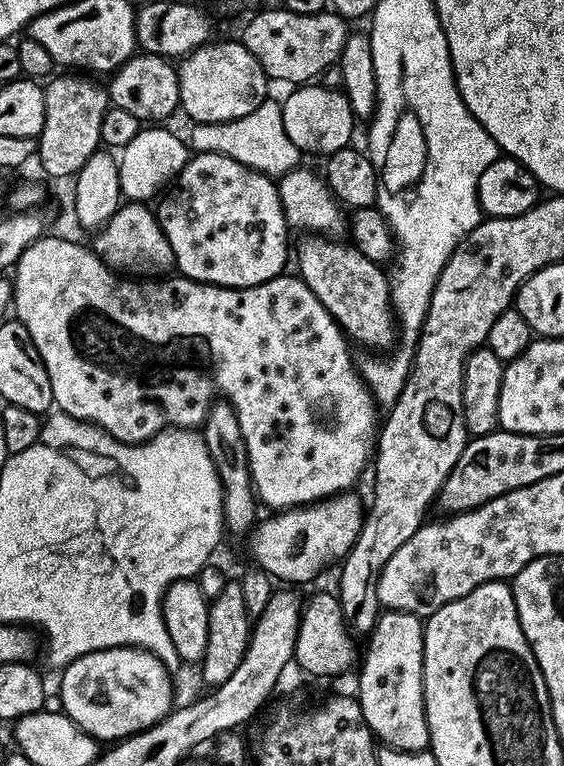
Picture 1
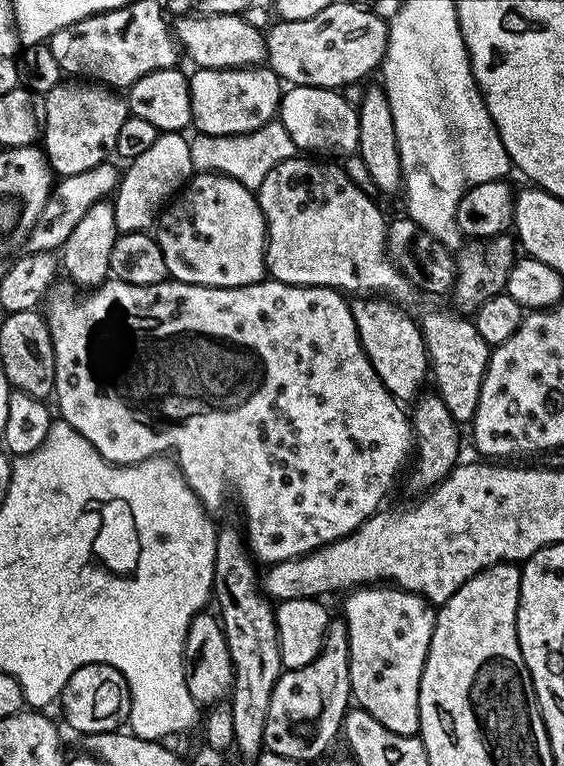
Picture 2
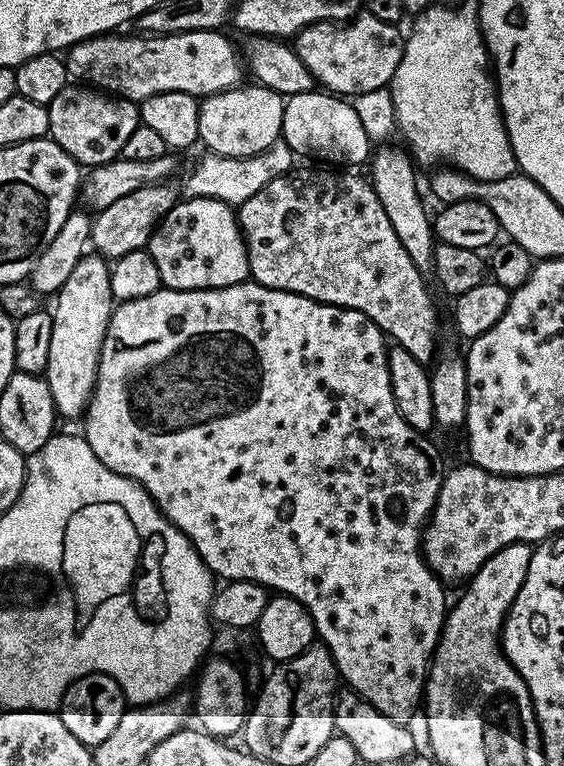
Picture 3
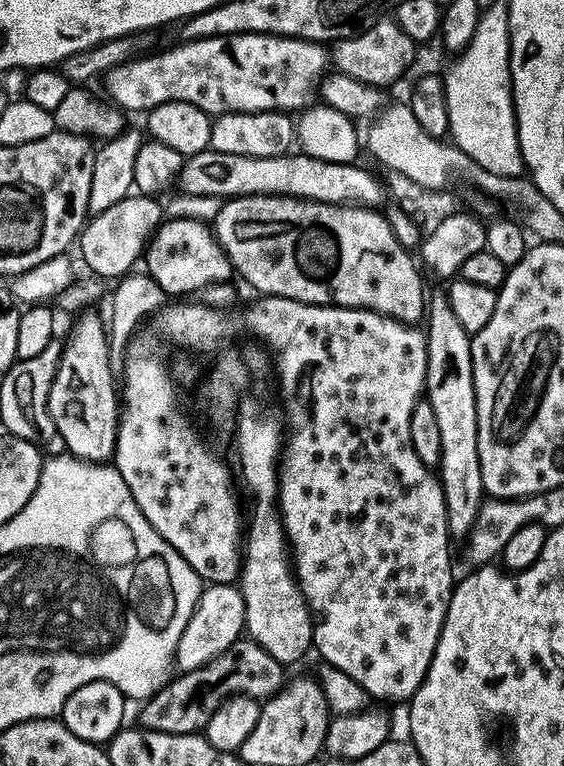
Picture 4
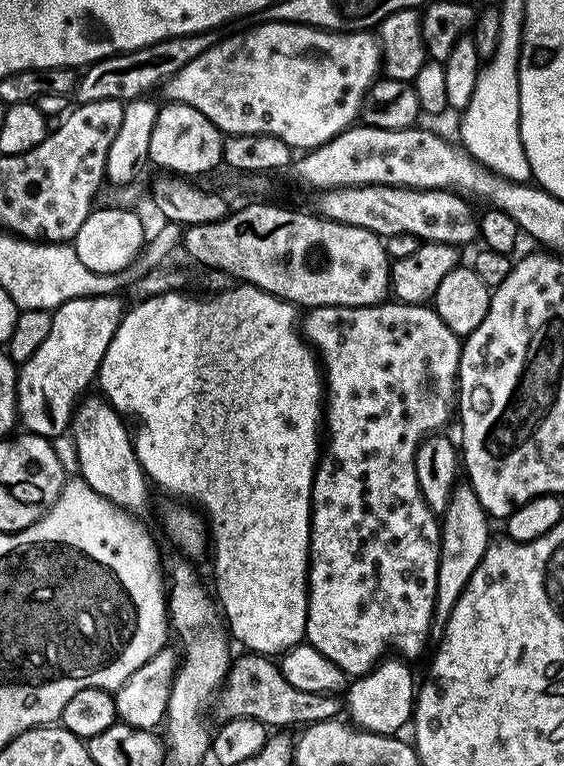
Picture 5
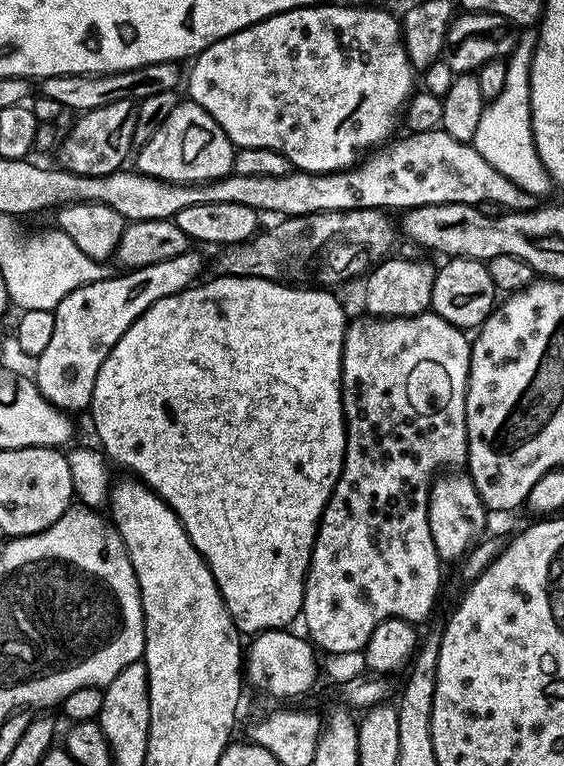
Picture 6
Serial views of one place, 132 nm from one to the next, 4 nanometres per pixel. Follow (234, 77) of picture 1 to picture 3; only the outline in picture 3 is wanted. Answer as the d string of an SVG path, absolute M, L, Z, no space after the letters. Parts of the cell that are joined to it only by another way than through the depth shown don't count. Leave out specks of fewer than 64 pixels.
M255 82L246 84L227 88L224 92L216 92L200 100L199 143L205 144L204 148L209 153L220 156L254 156L281 139L285 97Z

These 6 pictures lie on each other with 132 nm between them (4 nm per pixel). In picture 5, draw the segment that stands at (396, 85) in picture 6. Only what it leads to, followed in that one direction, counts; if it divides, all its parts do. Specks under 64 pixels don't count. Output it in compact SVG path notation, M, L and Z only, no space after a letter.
M263 23L249 32L217 39L210 50L186 62L163 84L163 99L194 106L228 136L273 136L282 138L294 150L317 148L353 127L361 115L364 95L382 72L379 39L371 31L327 32L305 24Z

